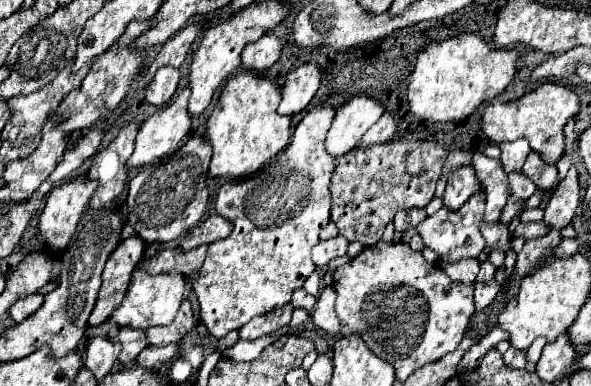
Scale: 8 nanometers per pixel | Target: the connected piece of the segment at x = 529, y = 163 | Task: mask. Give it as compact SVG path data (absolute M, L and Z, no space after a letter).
M529 152L523 164L523 172L537 184L537 188L555 188L559 176L557 168L553 164L543 162L543 158L535 152Z

